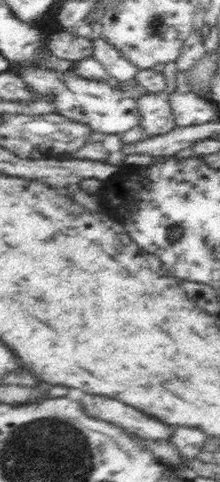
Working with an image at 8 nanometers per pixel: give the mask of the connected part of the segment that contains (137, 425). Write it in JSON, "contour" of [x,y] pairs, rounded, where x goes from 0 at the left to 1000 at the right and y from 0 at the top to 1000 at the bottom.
{"contour":[[[377,817],[355,832],[377,838],[382,853],[405,863],[532,880],[641,911],[773,913],[777,892],[750,880],[541,830]]]}

